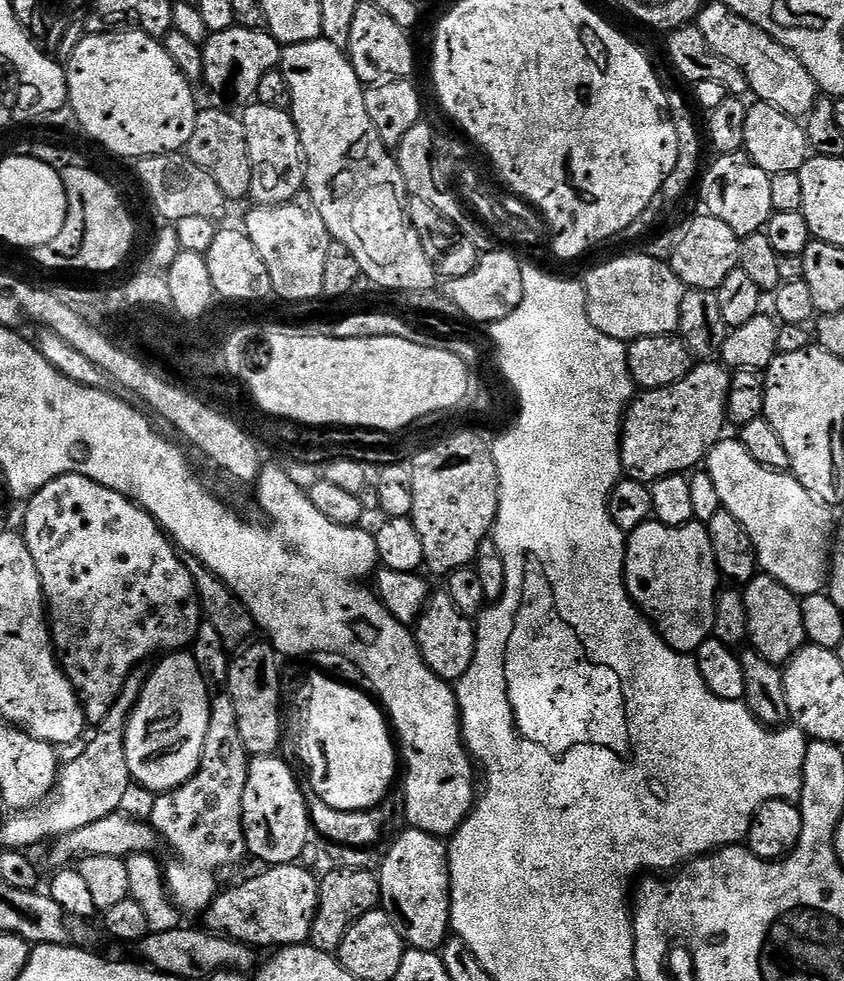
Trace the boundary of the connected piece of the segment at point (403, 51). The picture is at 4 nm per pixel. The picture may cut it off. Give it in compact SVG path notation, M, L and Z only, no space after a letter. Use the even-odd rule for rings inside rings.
M362 2L354 10L354 22L350 25L350 38L346 45L348 59L352 61L360 83L367 86L381 80L402 80L411 77L416 68L416 52L412 49L409 29L397 26L382 10Z

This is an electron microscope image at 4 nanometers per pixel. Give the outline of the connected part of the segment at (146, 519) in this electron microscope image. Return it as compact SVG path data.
M60 476L57 480L51 480L42 490L38 490L32 499L27 501L24 512L24 528L22 535L26 546L30 550L30 558L34 558L34 566L38 566L38 578L44 591L44 602L46 605L46 619L48 631L52 633L52 648L56 652L56 661L61 670L68 675L80 698L80 705L84 707L84 718L89 725L95 726L106 718L110 706L118 698L122 686L126 682L129 673L137 666L145 663L147 656L152 656L161 648L161 653L168 654L173 650L184 650L191 645L198 634L198 626L202 623L200 611L200 599L196 596L194 578L190 570L184 565L184 556L178 551L175 544L164 535L159 524L156 523L145 508L137 506L133 500L128 500L122 494L102 486L85 476Z

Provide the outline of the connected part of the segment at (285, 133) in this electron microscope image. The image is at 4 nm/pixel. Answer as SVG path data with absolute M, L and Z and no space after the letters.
M255 102L245 108L248 109L242 112L242 119L246 126L246 143L250 146L250 162L254 170L254 178L250 182L251 199L257 205L290 202L290 198L301 195L306 188L306 157L300 146L300 135L292 120L292 113Z

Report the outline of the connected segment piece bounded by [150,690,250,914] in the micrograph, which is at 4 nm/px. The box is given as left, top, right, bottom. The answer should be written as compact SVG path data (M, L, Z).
M220 690L220 693L212 696L210 726L206 730L206 742L202 746L202 758L196 773L172 792L159 793L150 817L157 837L163 843L165 840L176 855L163 869L163 878L172 903L181 913L203 913L217 892L221 891L220 871L246 860L248 847L244 841L242 826L242 794L246 790L249 759L248 751L242 746L242 734L238 734L238 714L234 714L234 702L228 697L227 691Z

